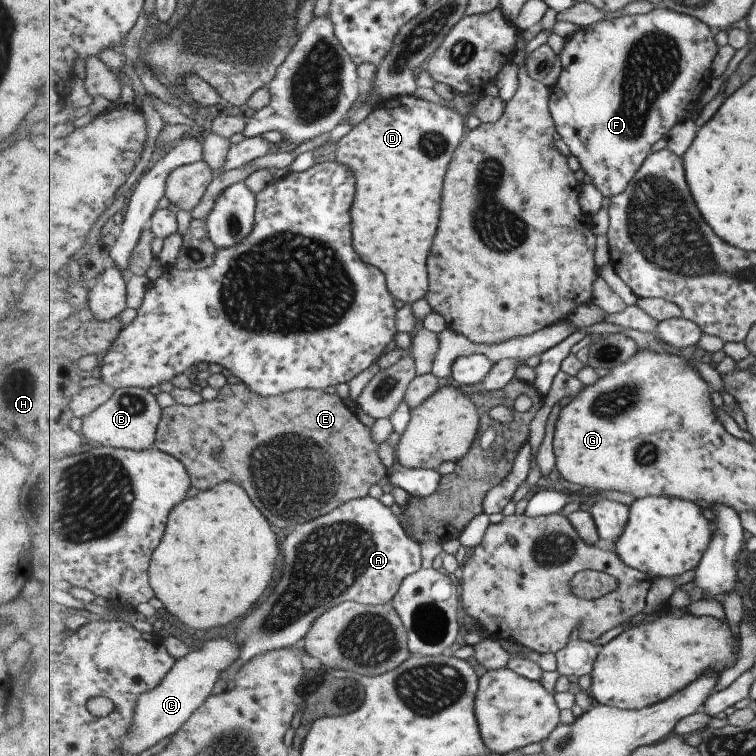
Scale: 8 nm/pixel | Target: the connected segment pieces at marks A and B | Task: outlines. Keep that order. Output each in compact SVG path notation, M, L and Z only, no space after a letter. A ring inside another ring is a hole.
M373 496L351 500L330 514L301 524L283 542L283 554L284 564L278 584L267 599L241 621L236 633L229 637L240 647L238 660L228 670L231 676L260 655L295 647L299 640L306 639L321 614L345 600L357 600L357 603L363 602L368 606L392 603L403 580L422 569L421 543L405 532L393 510Z
M120 387L108 402L85 416L77 426L83 438L95 442L95 446L145 451L153 448L158 440L162 410L157 404L157 398L149 390L140 387Z

